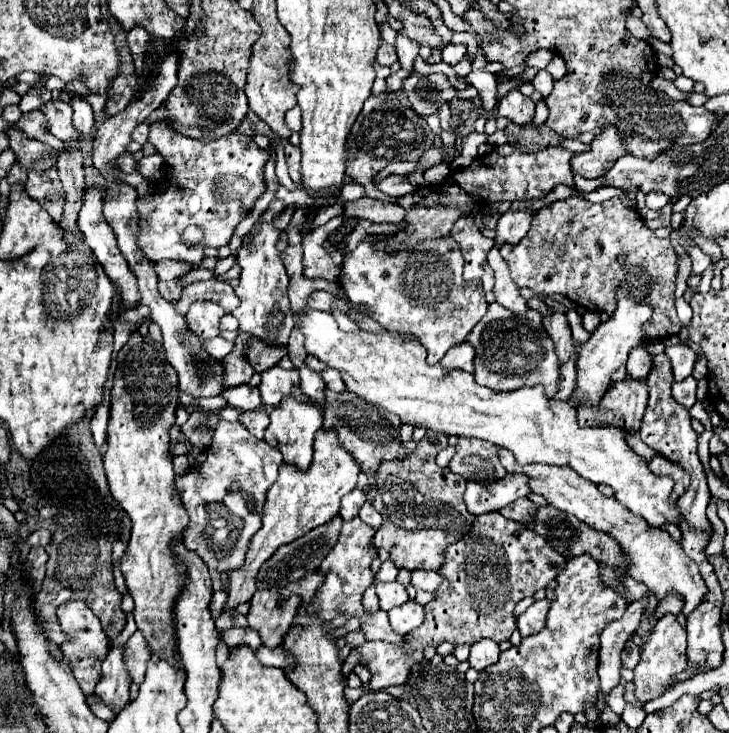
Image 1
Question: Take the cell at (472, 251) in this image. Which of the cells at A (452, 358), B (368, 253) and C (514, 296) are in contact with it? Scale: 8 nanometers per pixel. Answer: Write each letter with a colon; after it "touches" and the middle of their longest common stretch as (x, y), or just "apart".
A: apart
B: touches (464, 263)
C: touches (491, 267)

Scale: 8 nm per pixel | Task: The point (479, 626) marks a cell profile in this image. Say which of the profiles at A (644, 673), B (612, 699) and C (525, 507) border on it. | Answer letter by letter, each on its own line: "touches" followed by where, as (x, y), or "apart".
A: apart
B: apart
C: touches (513, 519)

